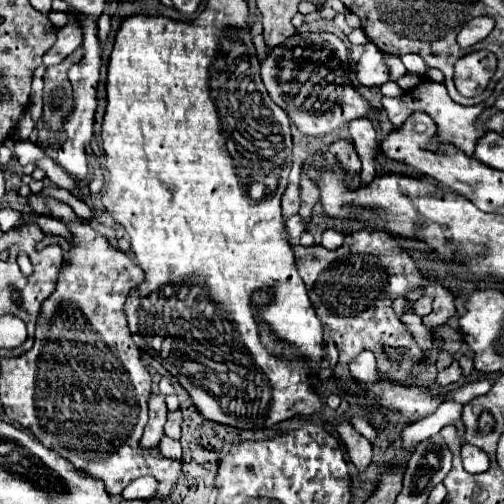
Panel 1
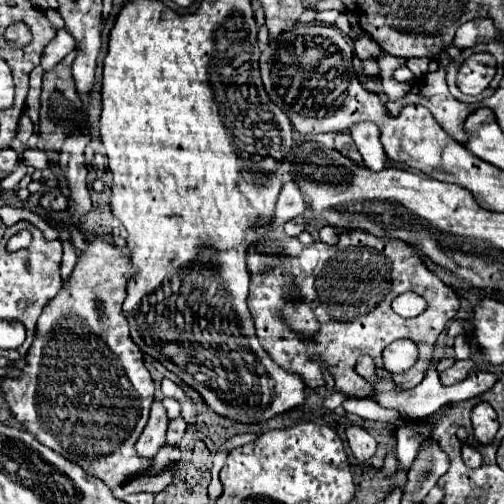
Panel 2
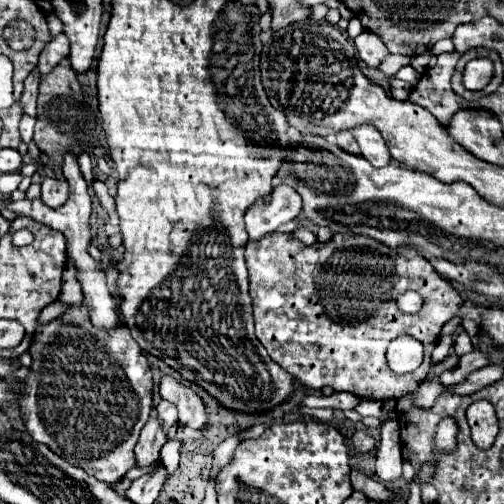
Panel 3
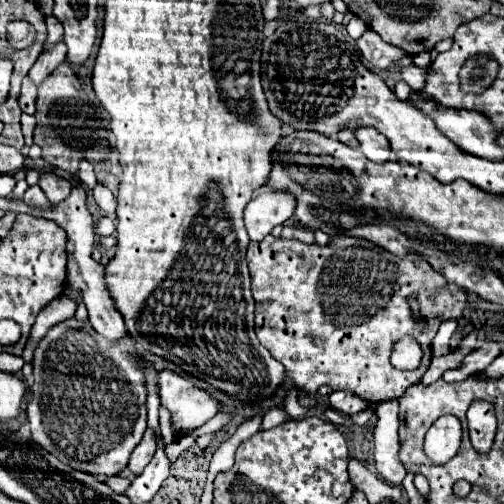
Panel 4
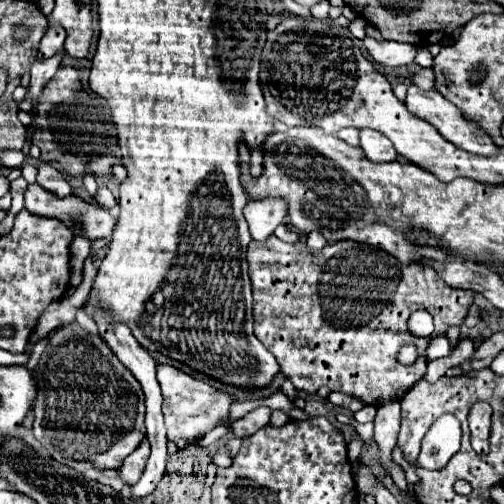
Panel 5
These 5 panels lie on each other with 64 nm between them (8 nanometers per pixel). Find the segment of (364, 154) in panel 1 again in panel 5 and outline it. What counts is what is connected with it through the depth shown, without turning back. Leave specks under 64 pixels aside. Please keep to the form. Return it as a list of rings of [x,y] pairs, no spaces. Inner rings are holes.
[[[360,130],[360,148],[372,162],[392,162],[398,158],[394,144],[376,130]]]

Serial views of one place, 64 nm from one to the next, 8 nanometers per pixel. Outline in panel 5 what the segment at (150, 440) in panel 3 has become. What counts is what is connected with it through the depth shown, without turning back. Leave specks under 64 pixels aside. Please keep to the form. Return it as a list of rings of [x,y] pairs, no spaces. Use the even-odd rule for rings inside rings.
[[[142,440],[140,448],[136,448],[136,452],[132,452],[132,456],[128,456],[124,460],[124,464],[118,468],[118,476],[128,484],[136,484],[136,480],[140,480],[144,468],[146,468],[146,460],[148,460],[148,452],[150,452],[150,444],[148,440]]]

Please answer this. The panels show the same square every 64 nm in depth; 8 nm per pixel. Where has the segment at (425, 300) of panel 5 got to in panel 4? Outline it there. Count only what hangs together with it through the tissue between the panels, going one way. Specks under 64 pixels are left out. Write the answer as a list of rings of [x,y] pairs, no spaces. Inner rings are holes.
[[[266,236],[262,242],[250,242],[246,260],[252,276],[252,296],[256,300],[256,336],[286,368],[286,376],[292,378],[298,388],[312,394],[326,384],[332,390],[352,392],[368,404],[400,398],[412,384],[420,382],[428,370],[432,358],[430,344],[440,324],[462,318],[468,308],[466,292],[456,288],[456,284],[448,284],[422,256],[408,254],[400,260],[384,252],[384,248],[368,244],[368,240],[350,236],[336,236],[336,240],[330,240],[326,246]],[[410,294],[416,294],[420,312],[428,320],[428,330],[420,330],[412,322],[412,308],[408,304]],[[402,336],[414,336],[424,350],[416,370],[398,370],[390,362],[392,348]]]

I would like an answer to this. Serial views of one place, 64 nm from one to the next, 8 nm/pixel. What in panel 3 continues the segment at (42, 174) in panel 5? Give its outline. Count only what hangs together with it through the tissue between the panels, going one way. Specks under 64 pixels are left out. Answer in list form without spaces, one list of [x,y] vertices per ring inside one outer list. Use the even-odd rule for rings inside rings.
[[[44,178],[42,180],[42,202],[46,206],[60,206],[68,200],[68,182],[58,180],[58,178]]]

